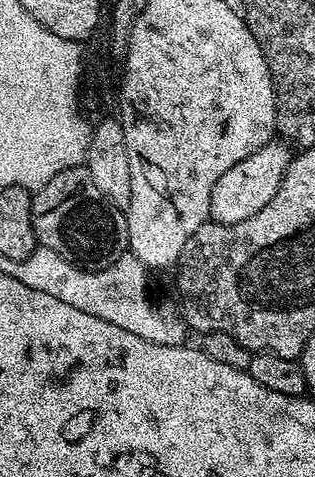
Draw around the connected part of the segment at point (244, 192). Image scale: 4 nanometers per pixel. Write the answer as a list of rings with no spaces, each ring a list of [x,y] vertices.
[[[270,140],[259,152],[251,152],[247,160],[239,160],[235,168],[227,168],[223,176],[215,183],[215,188],[211,188],[211,208],[209,217],[219,224],[239,224],[239,220],[251,220],[255,212],[260,212],[262,208],[267,208],[279,192],[281,181],[285,178],[285,173],[291,161],[290,147],[281,140]]]

